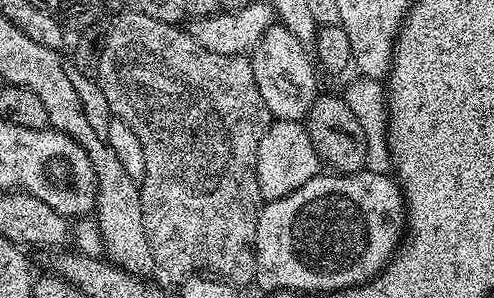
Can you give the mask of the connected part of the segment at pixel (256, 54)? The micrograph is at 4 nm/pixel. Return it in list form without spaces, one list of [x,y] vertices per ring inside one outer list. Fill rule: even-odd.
[[[273,23],[250,53],[249,61],[261,98],[271,115],[278,121],[302,121],[306,119],[313,101],[319,95],[316,65],[311,54],[282,23]]]

